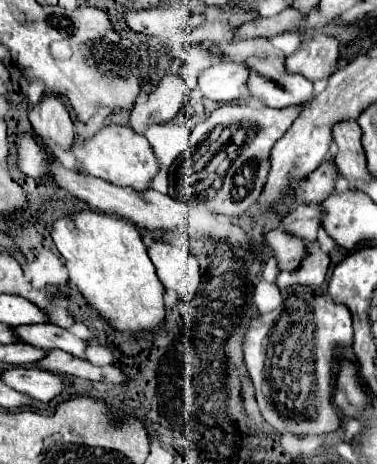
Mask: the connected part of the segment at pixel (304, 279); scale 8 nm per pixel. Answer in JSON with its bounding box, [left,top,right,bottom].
[277,243,329,289]

